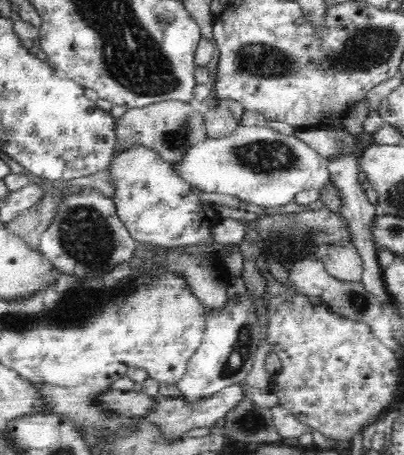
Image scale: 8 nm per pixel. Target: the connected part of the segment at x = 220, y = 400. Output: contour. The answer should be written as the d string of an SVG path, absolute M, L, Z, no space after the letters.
M238 382L238 384L222 388L220 392L212 394L210 398L194 400L194 402L186 400L182 394L180 396L166 397L158 393L155 396L154 408L145 418L151 419L152 423L156 423L164 431L164 437L166 438L184 437L192 428L211 429L215 426L217 420L224 419L228 415L228 411L238 406L238 403L245 399L244 388L246 386L245 382Z

